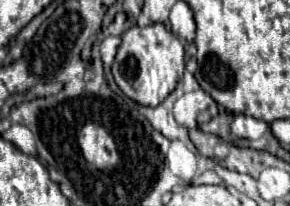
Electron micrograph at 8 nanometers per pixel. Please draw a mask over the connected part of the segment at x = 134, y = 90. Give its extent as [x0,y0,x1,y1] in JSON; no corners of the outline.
[112,24,184,106]

